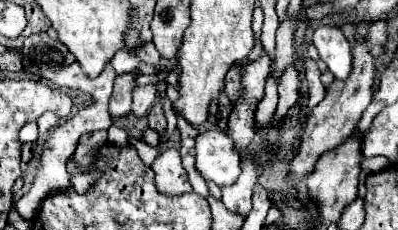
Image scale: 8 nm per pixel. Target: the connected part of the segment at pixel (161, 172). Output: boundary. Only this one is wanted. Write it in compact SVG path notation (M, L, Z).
M177 149L163 151L155 159L151 169L155 171L155 187L159 193L177 197L177 195L185 195L185 193L193 191L187 181L187 173L181 167L181 157L179 157Z

